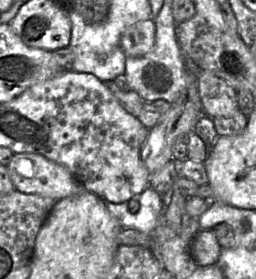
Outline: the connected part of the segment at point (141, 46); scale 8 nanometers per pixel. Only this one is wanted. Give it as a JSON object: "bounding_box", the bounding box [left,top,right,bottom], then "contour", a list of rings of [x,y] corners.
{"bounding_box":[121,19,155,57],"contour":[[[154,19],[140,20],[127,26],[121,35],[121,48],[126,57],[141,57],[155,45]]]}

